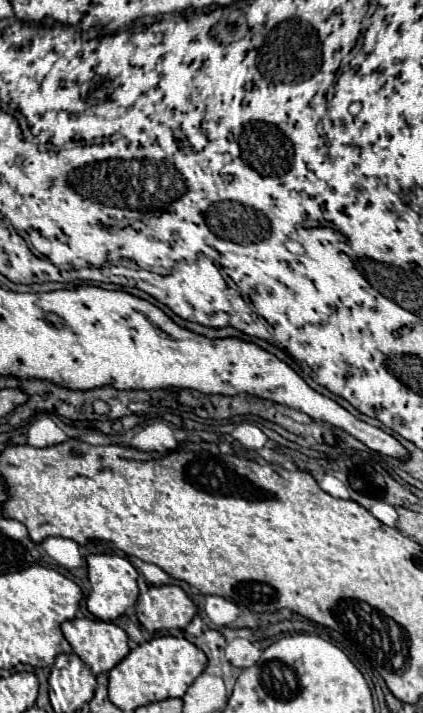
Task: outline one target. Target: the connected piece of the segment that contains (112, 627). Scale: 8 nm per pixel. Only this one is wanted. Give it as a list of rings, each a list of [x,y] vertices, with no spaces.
[[[76,618],[64,622],[62,632],[94,674],[110,672],[130,652],[128,634],[112,622]]]

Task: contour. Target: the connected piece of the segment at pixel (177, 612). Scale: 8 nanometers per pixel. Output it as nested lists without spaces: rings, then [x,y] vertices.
[[[148,586],[136,602],[136,616],[148,632],[182,630],[194,614],[196,606],[180,586]]]

